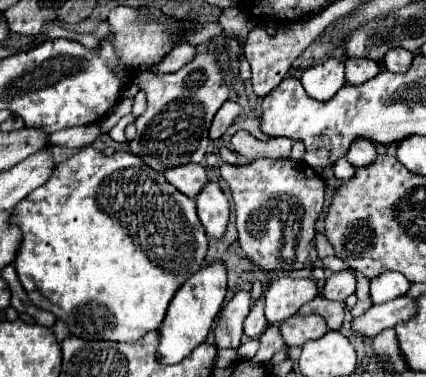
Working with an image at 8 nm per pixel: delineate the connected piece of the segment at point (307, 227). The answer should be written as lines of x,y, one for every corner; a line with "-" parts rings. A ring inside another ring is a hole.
259,158
241,164
223,164
221,178
229,184
235,212
239,246
259,272
301,270
317,260
315,222
323,212
325,182
301,160

